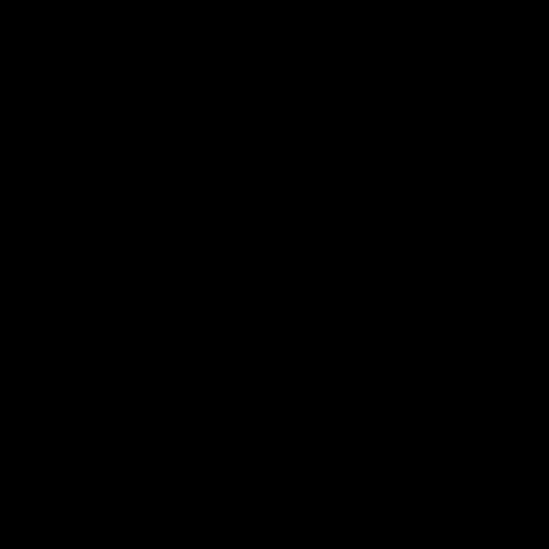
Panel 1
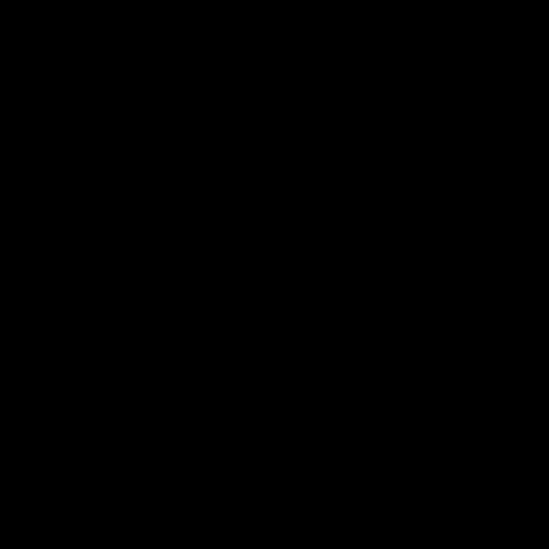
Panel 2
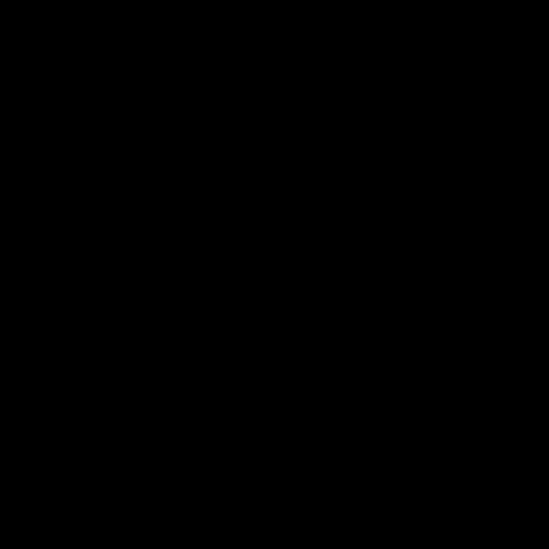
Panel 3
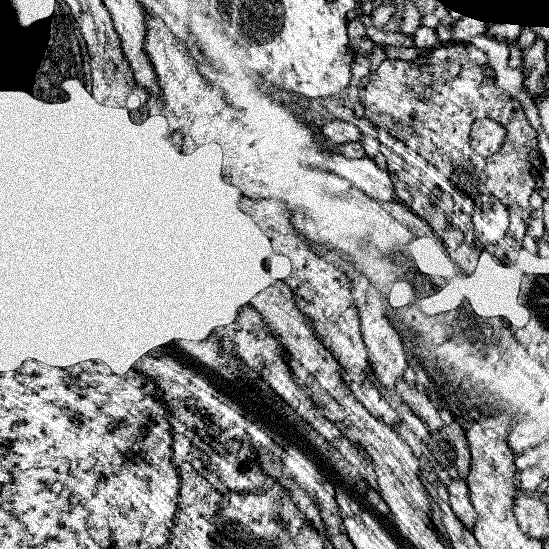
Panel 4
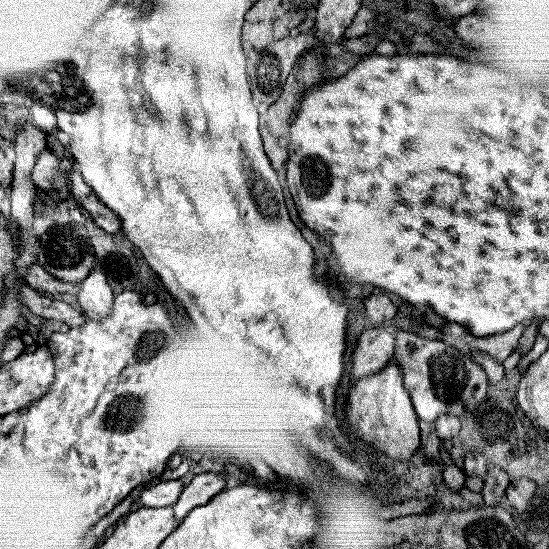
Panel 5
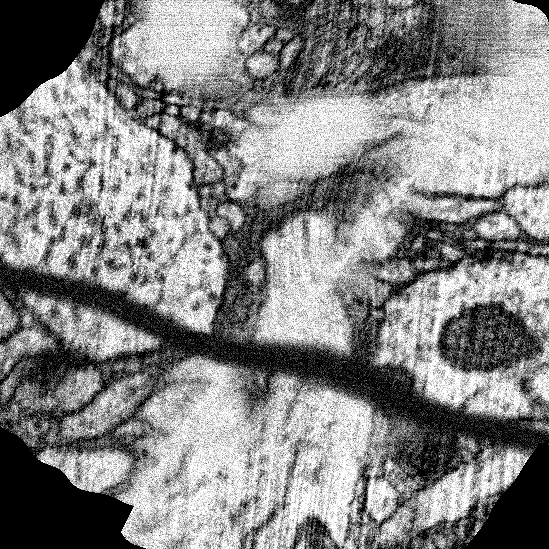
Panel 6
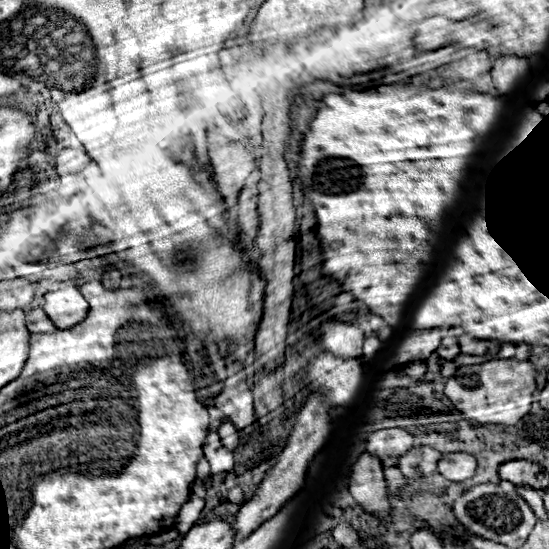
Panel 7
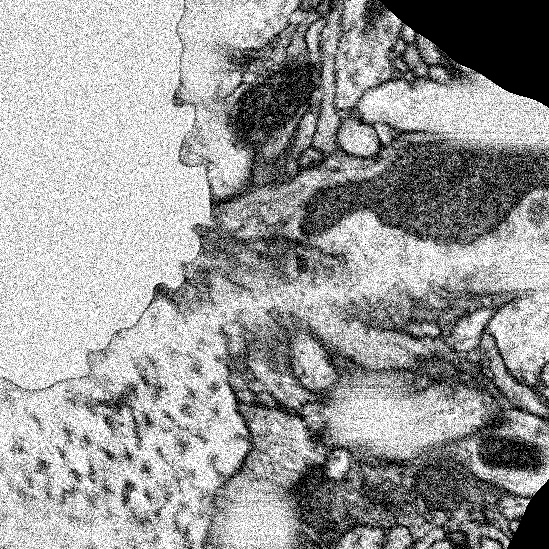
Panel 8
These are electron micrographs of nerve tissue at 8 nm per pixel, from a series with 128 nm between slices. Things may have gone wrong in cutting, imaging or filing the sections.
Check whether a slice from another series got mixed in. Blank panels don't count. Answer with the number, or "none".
4

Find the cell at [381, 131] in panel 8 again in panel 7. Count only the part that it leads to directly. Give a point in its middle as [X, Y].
[35, 320]

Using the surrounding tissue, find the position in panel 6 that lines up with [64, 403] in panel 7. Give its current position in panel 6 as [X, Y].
[483, 366]

